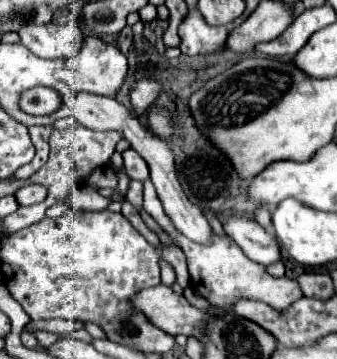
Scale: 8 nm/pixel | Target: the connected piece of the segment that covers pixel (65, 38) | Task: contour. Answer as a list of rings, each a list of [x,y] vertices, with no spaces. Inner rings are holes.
[[[68,21],[66,25],[26,25],[18,35],[28,51],[44,59],[74,57],[84,45],[84,33],[78,21]]]

